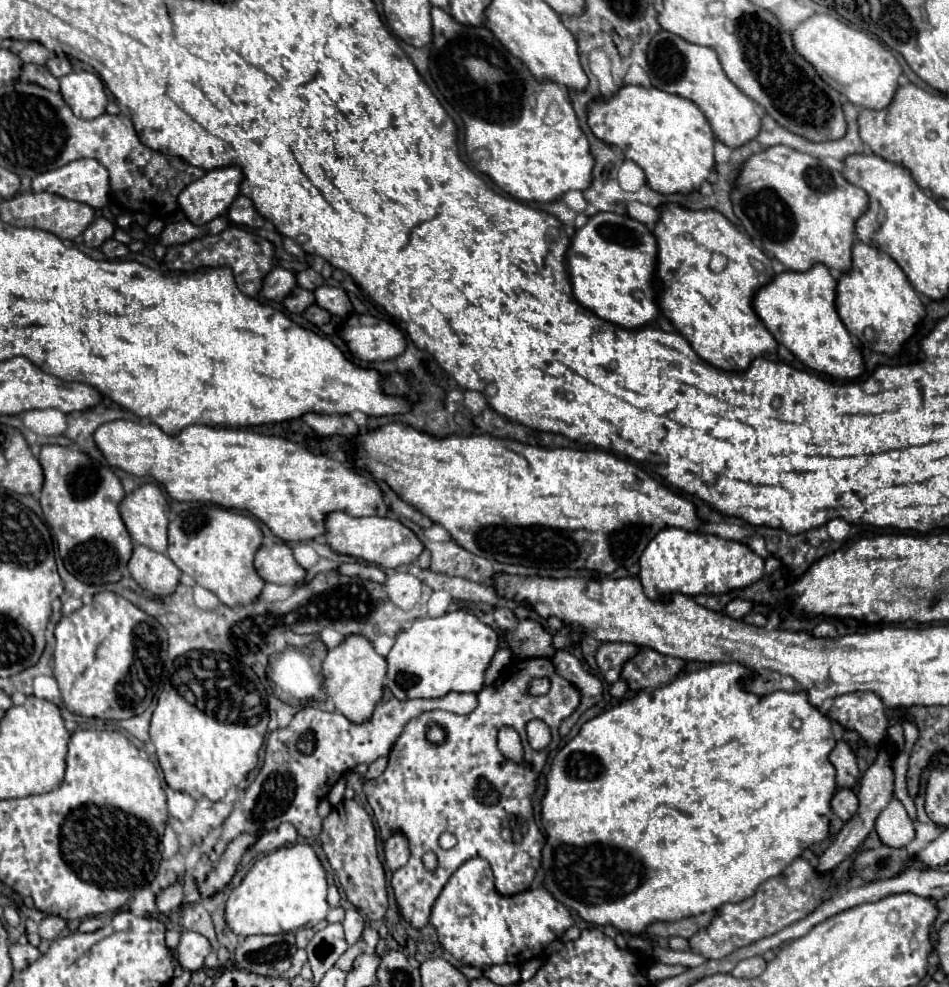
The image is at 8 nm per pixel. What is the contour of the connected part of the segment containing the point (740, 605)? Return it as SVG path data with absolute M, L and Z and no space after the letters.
M734 599L732 603L728 603L726 613L732 615L732 617L736 617L736 619L740 619L740 617L744 617L750 609L752 609L752 603L750 603L750 601L746 601L746 599Z

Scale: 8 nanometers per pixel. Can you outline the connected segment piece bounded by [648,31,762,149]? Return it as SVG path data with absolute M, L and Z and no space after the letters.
M660 31L648 47L648 75L654 87L696 103L706 115L716 139L724 145L734 149L758 135L762 123L754 109L754 101L726 77L714 49L688 43L668 31Z

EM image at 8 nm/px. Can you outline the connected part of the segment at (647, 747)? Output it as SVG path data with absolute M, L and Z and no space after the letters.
M714 663L710 667L682 673L671 683L654 691L640 691L630 699L620 701L612 709L596 715L580 727L580 733L568 741L552 759L546 773L546 793L542 797L542 825L546 827L546 843L542 849L544 887L566 909L578 913L580 919L592 925L612 925L626 935L628 947L636 953L650 955L650 939L642 939L638 931L646 931L656 921L680 921L706 911L714 911L724 903L738 903L754 895L756 887L770 877L780 875L806 847L822 841L828 835L830 799L836 789L836 771L828 761L836 739L832 723L826 715L808 703L806 691L788 693L774 691L770 695L754 695L744 689L744 679L750 675L740 663Z

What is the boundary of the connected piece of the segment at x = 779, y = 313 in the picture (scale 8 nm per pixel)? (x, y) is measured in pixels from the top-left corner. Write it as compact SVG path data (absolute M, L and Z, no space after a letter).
M814 265L806 273L784 271L762 287L754 297L754 309L774 339L788 347L806 367L828 377L848 381L864 373L862 351L852 343L850 333L836 311L838 281L826 265Z

